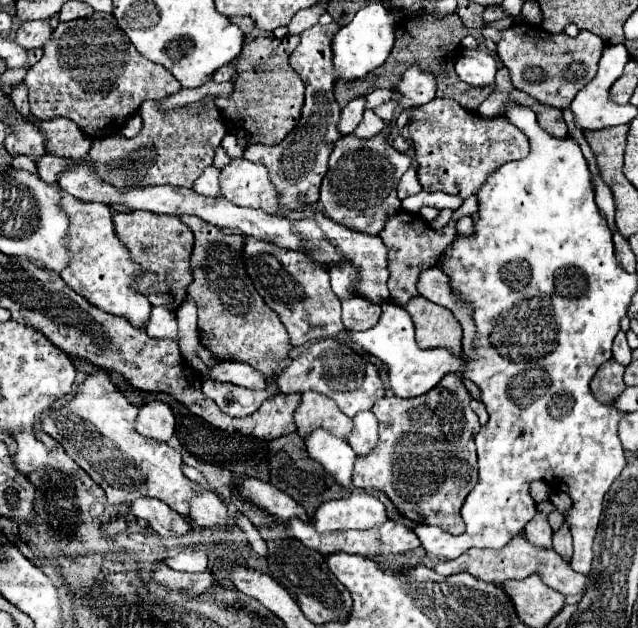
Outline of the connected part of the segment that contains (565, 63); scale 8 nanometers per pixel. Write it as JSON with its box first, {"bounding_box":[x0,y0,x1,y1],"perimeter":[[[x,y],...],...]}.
{"bounding_box":[482,23,604,109],"perimeter":[[[516,23],[506,31],[496,31],[486,25],[482,37],[494,41],[496,53],[504,67],[508,67],[516,89],[558,109],[568,109],[574,95],[596,75],[604,49],[604,41],[590,31],[580,31],[576,37],[568,37],[564,33],[548,33],[530,23]]]}

